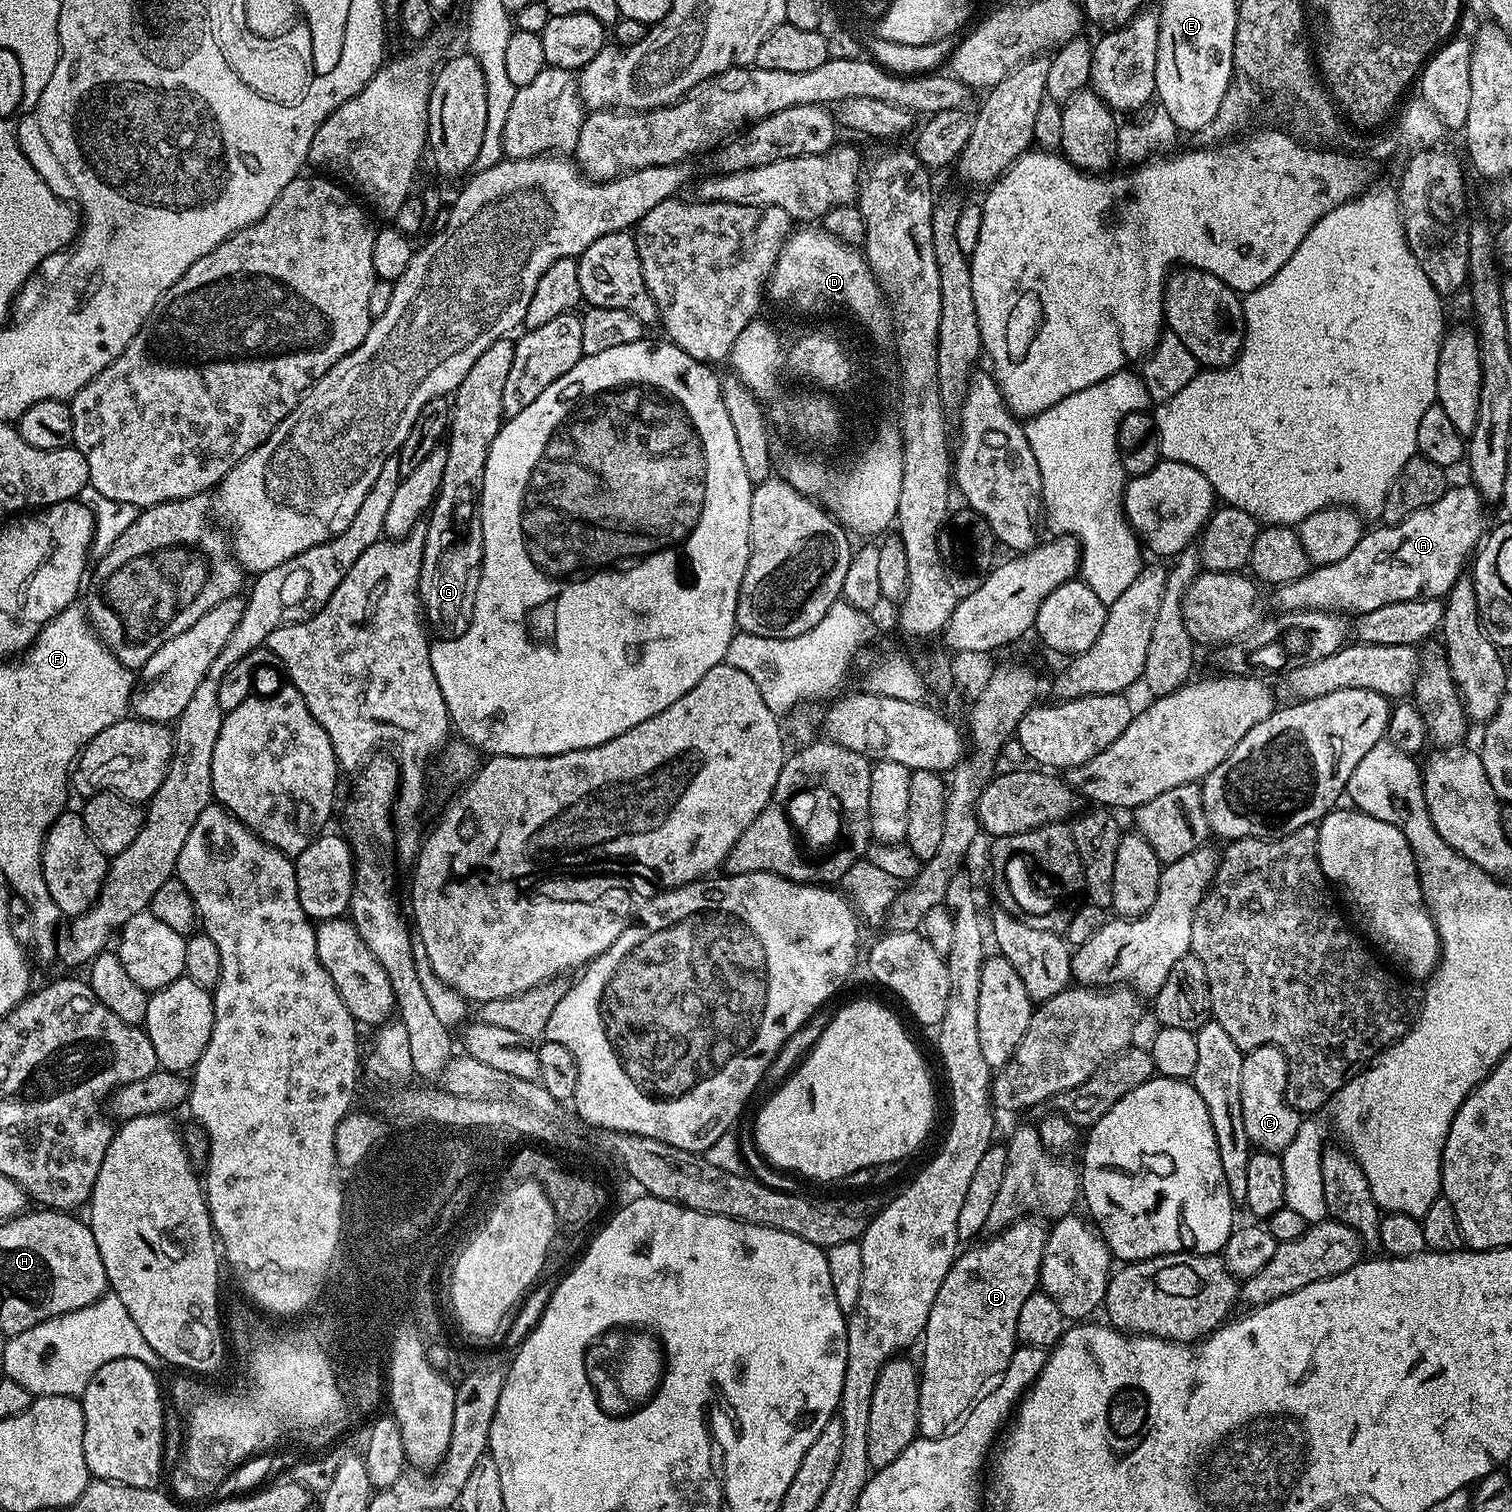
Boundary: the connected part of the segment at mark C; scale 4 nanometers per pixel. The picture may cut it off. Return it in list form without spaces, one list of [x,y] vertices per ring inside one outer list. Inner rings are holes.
[[[1267,1044],[1245,1055],[1242,1062],[1242,1123],[1246,1125],[1246,1138],[1253,1149],[1282,1154],[1286,1146],[1294,1142],[1302,1116],[1289,1106],[1284,1097],[1287,1081],[1288,1060],[1282,1049]]]

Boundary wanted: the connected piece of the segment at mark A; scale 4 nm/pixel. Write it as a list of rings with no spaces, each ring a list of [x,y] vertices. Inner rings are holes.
[[[1449,487],[1448,491],[1442,494],[1442,498],[1438,498],[1438,502],[1410,514],[1410,518],[1406,518],[1402,523],[1379,526],[1380,528],[1374,529],[1373,532],[1372,529],[1365,531],[1358,546],[1354,546],[1354,550],[1350,550],[1346,558],[1313,567],[1302,578],[1279,585],[1275,589],[1279,611],[1359,614],[1378,610],[1378,606],[1390,606],[1390,602],[1406,602],[1421,597],[1447,597],[1456,579],[1465,575],[1466,565],[1473,559],[1478,545],[1485,539],[1484,508],[1485,503],[1475,488]]]

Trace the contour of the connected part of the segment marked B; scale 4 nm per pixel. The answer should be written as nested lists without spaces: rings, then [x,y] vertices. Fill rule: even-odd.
[[[1025,1218],[1015,1220],[1009,1228],[989,1235],[989,1240],[981,1239],[959,1253],[955,1262],[950,1266],[938,1294],[934,1298],[934,1306],[930,1306],[930,1318],[924,1327],[922,1345],[924,1344],[924,1361],[919,1361],[918,1371],[920,1374],[920,1389],[918,1390],[918,1426],[920,1436],[943,1436],[959,1421],[960,1417],[993,1387],[995,1381],[999,1380],[1000,1375],[1006,1370],[1006,1366],[1012,1361],[1012,1355],[1016,1352],[1018,1341],[1016,1338],[1016,1327],[1018,1326],[1018,1314],[1022,1311],[1022,1302],[1030,1298],[1032,1292],[1037,1291],[1040,1283],[1040,1267],[1042,1266],[1042,1250],[1048,1237],[1045,1225],[1040,1225],[1041,1221],[1036,1218]]]

